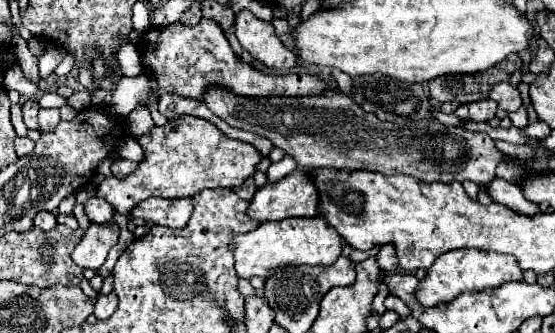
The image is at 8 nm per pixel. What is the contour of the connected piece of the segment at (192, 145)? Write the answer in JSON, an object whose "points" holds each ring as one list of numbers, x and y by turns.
{"points":[[179,115,163,127,153,125,147,133,137,137,137,143,143,149,143,161,137,171,123,179,113,175,105,177,97,187,97,197,111,203,111,207,125,217,131,215,137,203,149,197,177,199,193,197,205,187,239,187,255,173,255,167,261,161,261,153,253,145,229,139,213,123,193,115]]}

